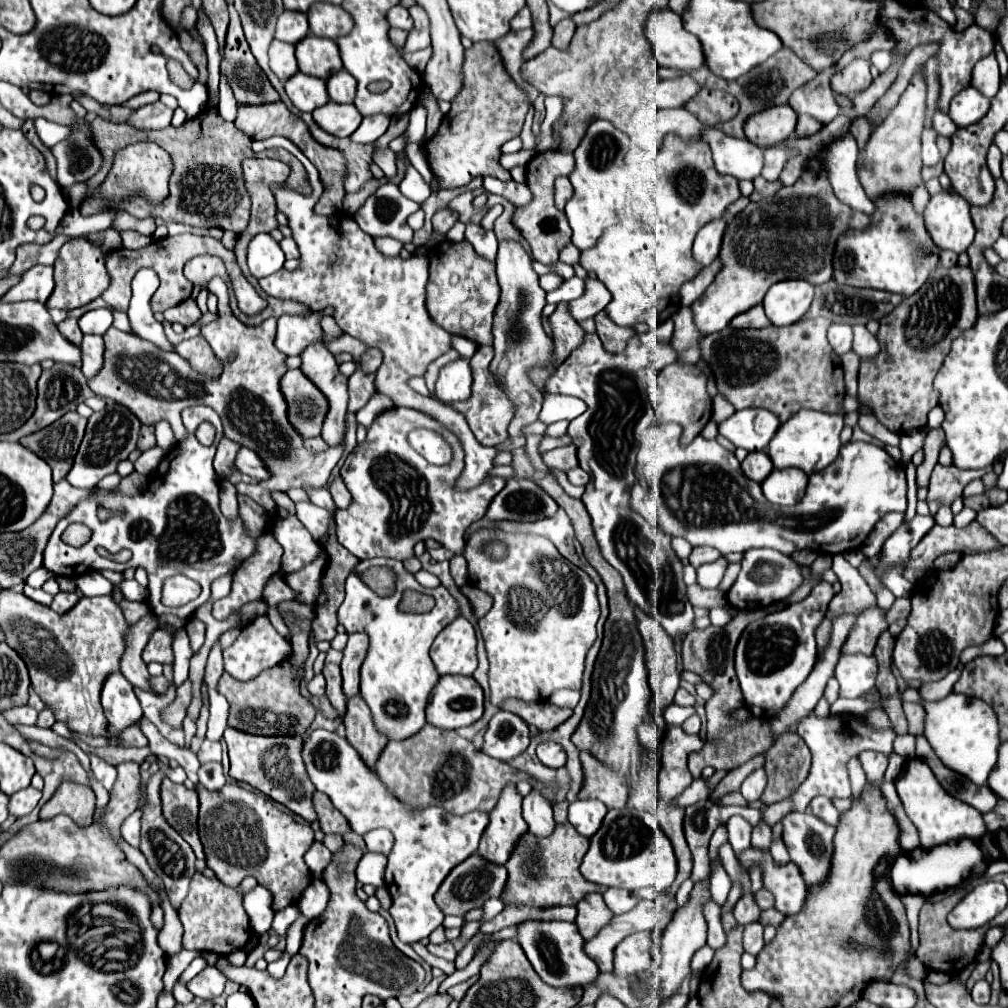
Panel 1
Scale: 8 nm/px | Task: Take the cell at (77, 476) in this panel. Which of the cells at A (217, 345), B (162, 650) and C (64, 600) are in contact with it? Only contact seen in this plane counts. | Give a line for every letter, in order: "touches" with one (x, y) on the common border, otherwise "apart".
A: touches (130, 410)
B: apart
C: apart

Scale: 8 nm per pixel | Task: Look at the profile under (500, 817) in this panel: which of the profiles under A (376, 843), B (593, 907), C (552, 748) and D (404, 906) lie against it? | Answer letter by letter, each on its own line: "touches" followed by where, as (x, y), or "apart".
A: apart
B: apart
C: apart
D: touches (482, 833)

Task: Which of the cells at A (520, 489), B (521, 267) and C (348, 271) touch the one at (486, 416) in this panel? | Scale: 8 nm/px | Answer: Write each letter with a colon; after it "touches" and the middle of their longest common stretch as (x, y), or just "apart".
A: apart
B: touches (502, 388)
C: touches (468, 425)

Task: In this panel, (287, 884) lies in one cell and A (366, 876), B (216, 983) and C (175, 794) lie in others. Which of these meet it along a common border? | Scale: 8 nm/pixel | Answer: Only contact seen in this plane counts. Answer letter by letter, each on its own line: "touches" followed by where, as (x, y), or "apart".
A: apart
B: apart
C: touches (197, 825)

